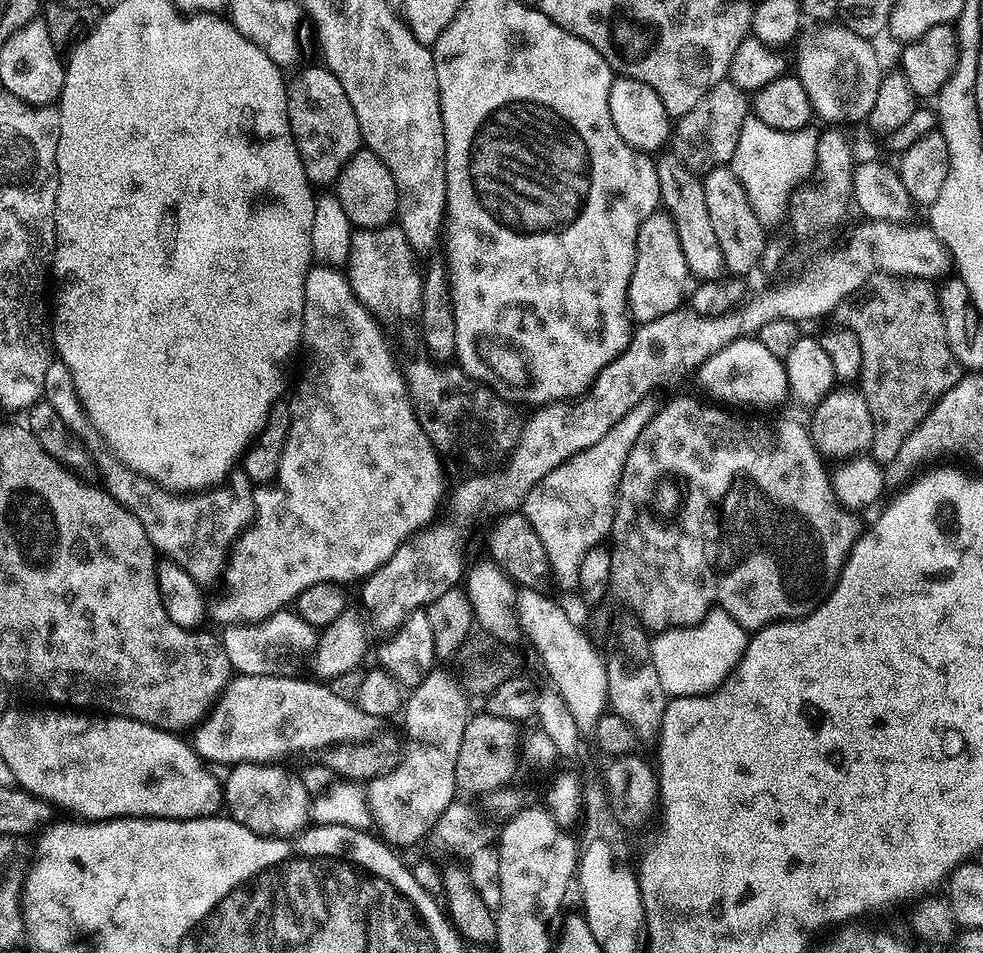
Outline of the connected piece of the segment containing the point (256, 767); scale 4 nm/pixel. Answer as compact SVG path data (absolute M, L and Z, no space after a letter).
M276 762L235 765L222 780L223 807L231 819L251 832L273 838L291 838L309 827L310 797L295 771L287 772L279 767L282 766Z

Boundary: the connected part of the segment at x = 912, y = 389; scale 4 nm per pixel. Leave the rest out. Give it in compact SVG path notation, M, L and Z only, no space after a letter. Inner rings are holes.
M871 276L855 296L836 307L834 316L847 331L858 334L862 346L858 388L873 419L870 456L887 466L902 442L962 375L946 338L937 285L917 276Z

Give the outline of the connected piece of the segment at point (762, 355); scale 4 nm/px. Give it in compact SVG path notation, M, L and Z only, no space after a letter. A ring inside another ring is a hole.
M758 338L730 342L730 346L718 350L718 354L700 365L698 375L701 386L713 396L713 401L736 410L776 408L783 400L789 399L784 361L774 358L774 354L770 354L770 350L766 350Z

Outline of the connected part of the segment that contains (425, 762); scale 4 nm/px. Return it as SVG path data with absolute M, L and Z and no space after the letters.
M433 670L418 687L407 693L402 705L402 717L404 716L404 728L408 731L408 740L412 745L403 749L400 760L393 768L367 781L368 813L372 816L372 824L379 839L389 846L408 848L411 844L418 843L423 836L425 839L438 818L442 818L444 811L457 799L458 749L462 746L462 734L466 734L470 709L467 700L469 697L457 681L456 684L448 673Z

